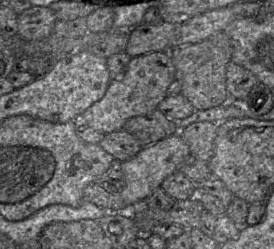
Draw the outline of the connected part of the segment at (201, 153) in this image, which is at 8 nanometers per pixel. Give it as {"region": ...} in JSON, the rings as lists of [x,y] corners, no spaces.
{"region":[[[207,121],[195,122],[178,132],[188,145],[191,155],[209,162],[213,155],[218,124]]]}

